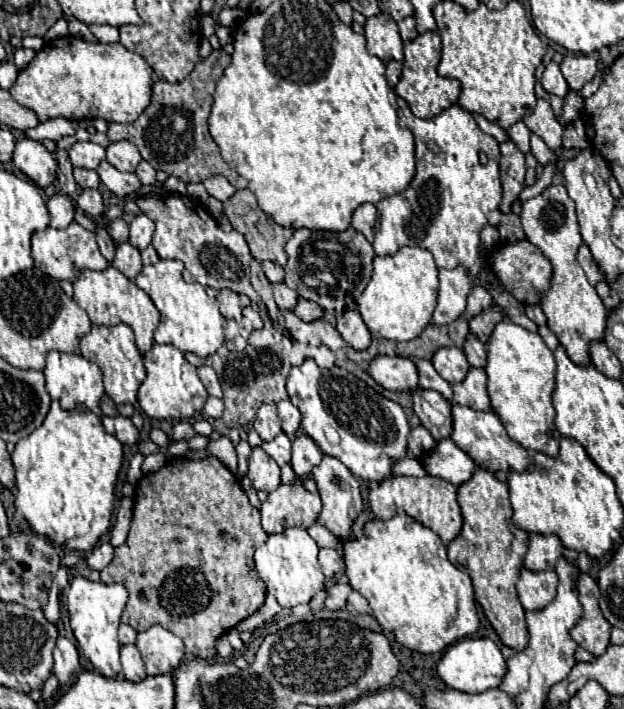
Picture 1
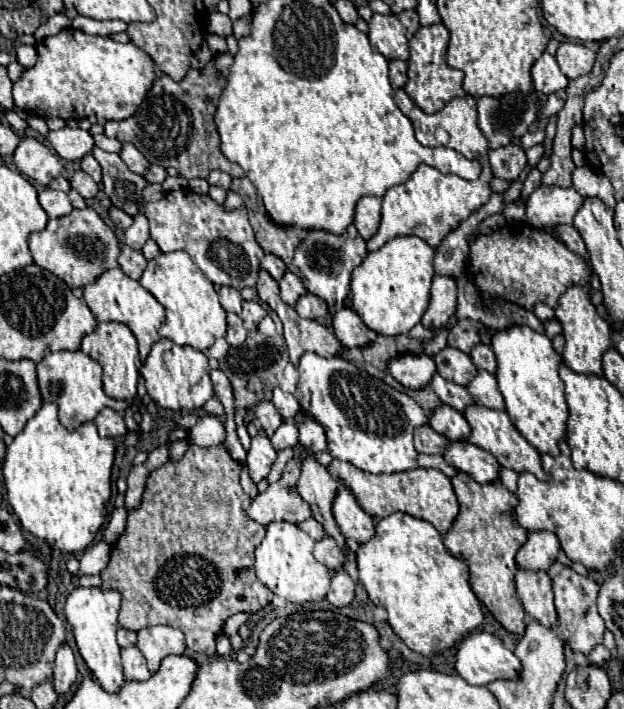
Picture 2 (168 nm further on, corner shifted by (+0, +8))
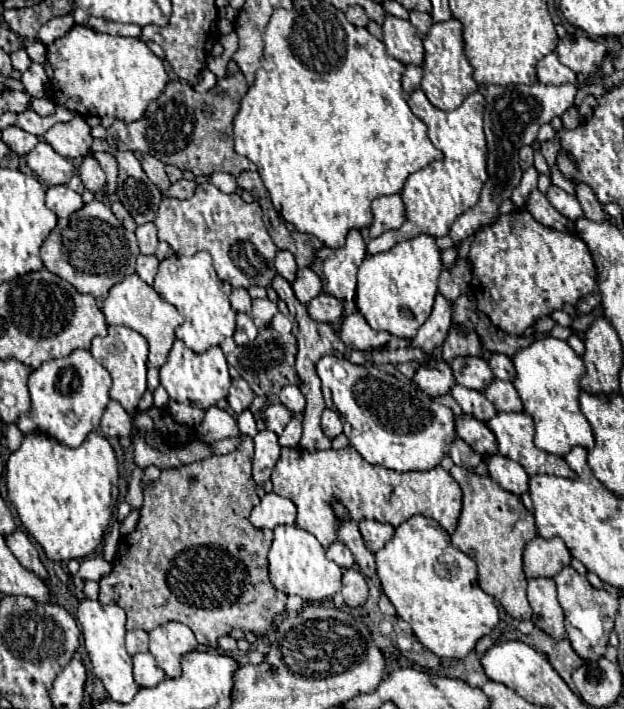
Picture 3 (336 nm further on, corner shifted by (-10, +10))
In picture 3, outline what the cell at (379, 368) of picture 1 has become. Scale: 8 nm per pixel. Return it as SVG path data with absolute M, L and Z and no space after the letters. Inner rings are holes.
M430 359L426 363L422 363L412 379L424 393L428 393L430 397L438 397L450 391L450 385L456 385L454 377L452 377L452 369L446 361L442 359Z

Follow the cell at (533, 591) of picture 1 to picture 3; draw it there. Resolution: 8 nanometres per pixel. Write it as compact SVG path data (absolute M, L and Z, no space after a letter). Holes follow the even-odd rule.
M550 577L528 579L528 601L534 611L532 623L552 635L554 639L566 637L564 613L558 603L556 583Z

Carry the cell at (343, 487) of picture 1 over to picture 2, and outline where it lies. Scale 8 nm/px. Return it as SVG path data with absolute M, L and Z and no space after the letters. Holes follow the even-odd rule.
M340 487L338 495L336 495L334 517L336 517L336 523L338 523L340 531L344 533L344 537L356 541L358 545L372 539L374 519L360 509L358 501L346 487Z

